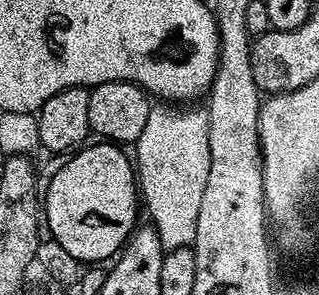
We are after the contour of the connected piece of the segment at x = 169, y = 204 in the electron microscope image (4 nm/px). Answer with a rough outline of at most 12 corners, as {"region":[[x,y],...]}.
{"region":[[151,106],[140,199],[166,251],[193,244],[208,117]]}

